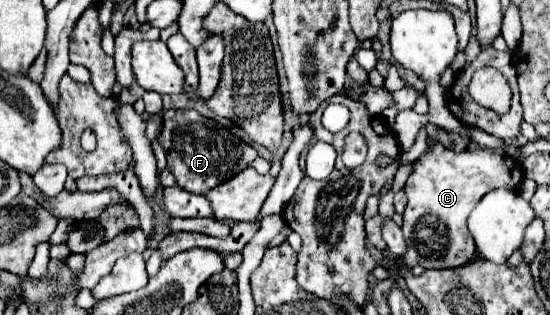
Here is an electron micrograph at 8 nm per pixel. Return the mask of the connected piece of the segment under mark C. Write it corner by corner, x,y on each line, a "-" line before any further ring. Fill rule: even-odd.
435,145
431,151
423,153
415,165
413,173
409,175
405,183
405,193
407,193
407,207
403,213
403,235
407,239
407,255
405,259
405,269
411,269
415,265
423,265
425,269
455,269
463,267
465,263
473,261
477,255
477,245
467,229
467,217
471,209
481,201
481,197
487,191
493,189
517,189
521,183
521,165
515,163
511,157
501,155
501,151
491,151
491,149
465,149
463,153
455,153
449,149
443,149
441,145

